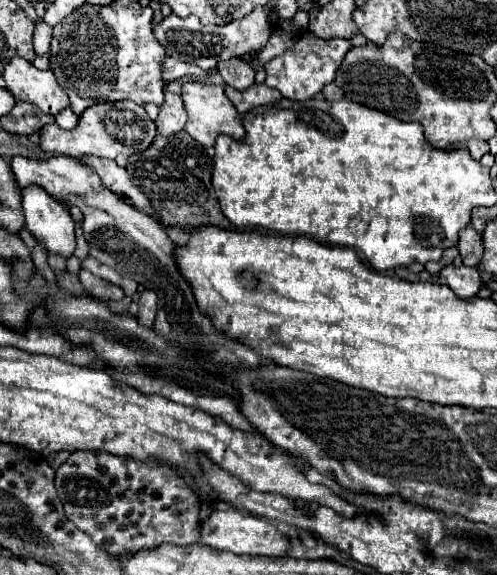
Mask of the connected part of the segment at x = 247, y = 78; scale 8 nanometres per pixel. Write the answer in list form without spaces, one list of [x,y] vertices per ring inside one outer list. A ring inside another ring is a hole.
[[[229,59],[229,61],[221,61],[217,65],[225,85],[233,87],[233,89],[239,89],[239,91],[245,91],[247,87],[253,85],[253,79],[255,79],[255,71],[249,63],[245,63],[243,59]]]

